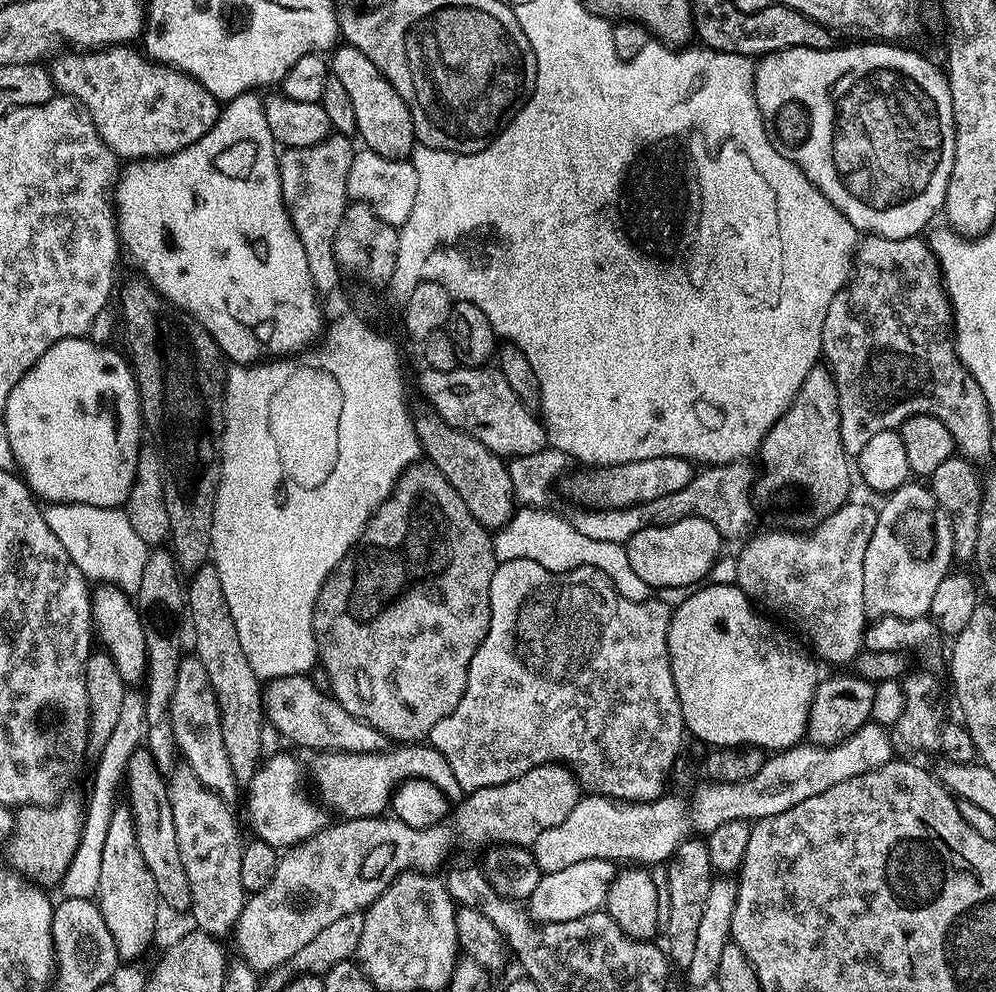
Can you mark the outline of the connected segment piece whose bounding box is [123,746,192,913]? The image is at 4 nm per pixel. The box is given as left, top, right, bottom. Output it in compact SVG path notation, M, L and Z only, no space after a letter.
M146 747L136 748L132 753L128 767L124 769L123 783L126 788L128 786L126 806L132 811L138 848L142 850L146 868L154 878L160 903L165 909L173 908L176 912L187 913L192 906L190 878L186 874L186 866L182 866L182 853L178 851L178 838L174 834L174 814L170 810L168 783Z

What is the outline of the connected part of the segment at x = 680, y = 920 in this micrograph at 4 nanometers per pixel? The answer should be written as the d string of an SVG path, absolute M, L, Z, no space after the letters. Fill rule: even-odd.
M700 838L682 840L676 852L666 861L666 889L670 896L670 914L667 925L662 929L662 937L668 943L666 955L673 965L680 970L687 969L694 958L694 949L698 942L698 925L702 922L702 909L706 906L706 894L710 894L710 886L714 873L710 866L710 854L707 843Z

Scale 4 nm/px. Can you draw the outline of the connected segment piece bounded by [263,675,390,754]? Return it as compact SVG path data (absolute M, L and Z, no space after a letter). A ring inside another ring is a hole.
M307 675L287 676L267 681L264 693L264 714L269 725L272 724L288 740L293 740L300 748L312 748L318 752L353 752L370 754L383 752L390 741L374 726L370 726L357 716L351 716L327 691L319 692L316 684Z

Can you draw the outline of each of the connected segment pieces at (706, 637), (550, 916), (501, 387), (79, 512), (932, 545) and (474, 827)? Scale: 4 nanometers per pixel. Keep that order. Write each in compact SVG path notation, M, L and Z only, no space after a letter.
M711 582L689 591L688 597L672 608L668 653L684 726L716 750L750 747L768 754L785 752L801 743L808 730L810 702L818 683L817 661L807 651L799 652L790 641L783 640L759 614L741 588Z
M590 858L586 862L574 862L574 866L566 866L566 870L545 872L534 894L526 902L528 915L540 924L549 924L567 922L591 912L599 912L605 907L617 871L617 865L611 860Z
M458 366L454 370L434 370L430 367L423 369L420 376L420 392L428 399L427 407L438 413L452 428L462 430L478 442L482 442L490 451L501 458L511 458L528 454L537 454L546 448L546 429L539 419L534 417L533 409L522 406L518 394L510 390L510 382L502 378L495 367L466 368Z
M49 503L43 513L48 528L63 544L71 561L82 570L85 579L113 584L129 594L139 590L150 548L129 526L123 509L86 506L84 503Z
M920 482L903 484L891 493L884 505L879 505L874 534L870 534L870 546L866 546L866 562L862 566L862 598L864 611L869 617L893 616L894 618L918 618L928 616L934 589L942 583L954 568L954 530L948 511L936 501L931 487Z
M543 764L534 770L526 770L526 774L510 782L467 793L454 808L456 832L468 844L531 846L538 834L550 830L550 826L558 826L558 822L574 810L581 795L580 781L571 768L562 764Z

